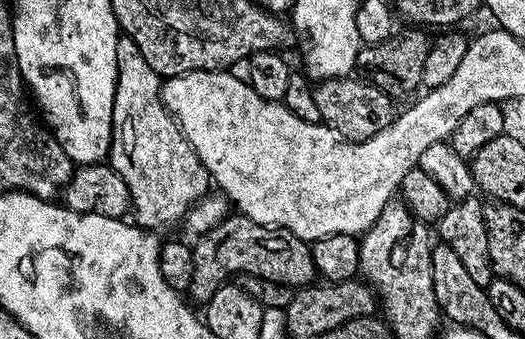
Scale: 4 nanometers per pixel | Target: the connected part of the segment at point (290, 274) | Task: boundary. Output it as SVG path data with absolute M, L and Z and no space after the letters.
M231 214L224 222L220 222L220 226L201 233L197 240L198 244L193 245L194 265L188 289L191 301L210 300L218 288L242 274L252 274L291 286L309 286L315 283L316 269L310 244L291 232L268 224L257 224L241 214Z

